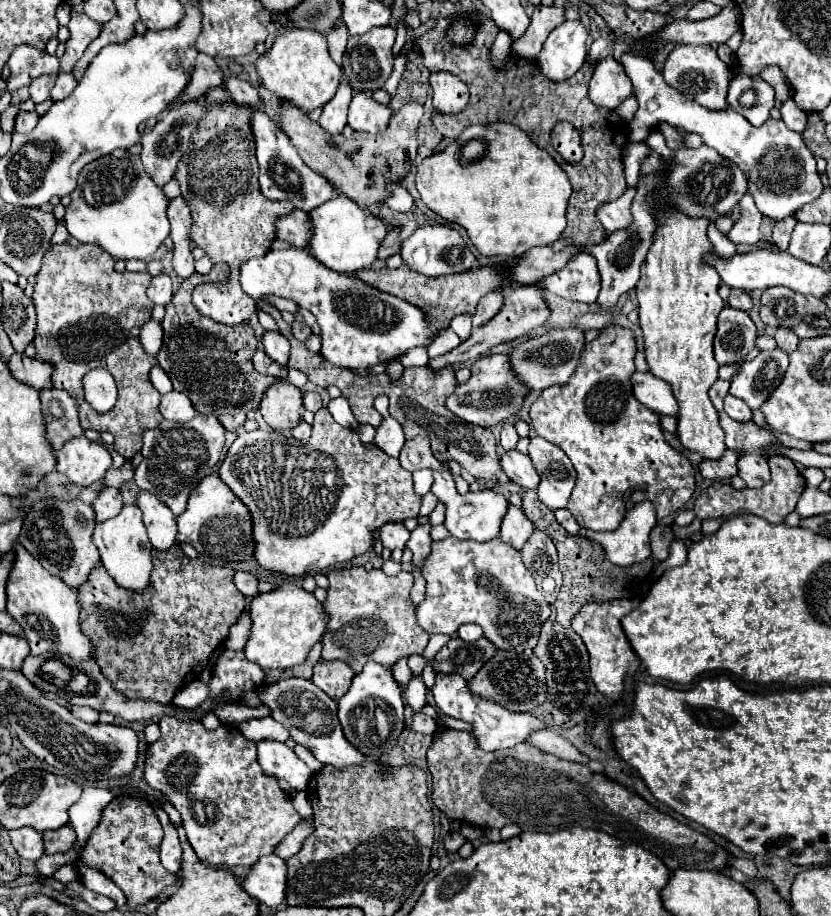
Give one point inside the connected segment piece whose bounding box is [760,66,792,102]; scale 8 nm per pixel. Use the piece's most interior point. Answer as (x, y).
(778, 81)

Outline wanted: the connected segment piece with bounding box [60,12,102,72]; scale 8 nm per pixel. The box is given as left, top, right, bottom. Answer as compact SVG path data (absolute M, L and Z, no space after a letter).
M72 12L70 22L68 22L70 38L66 42L66 52L60 58L60 70L62 72L72 72L74 64L80 60L84 50L92 40L98 38L102 26L94 20L90 20L84 12Z

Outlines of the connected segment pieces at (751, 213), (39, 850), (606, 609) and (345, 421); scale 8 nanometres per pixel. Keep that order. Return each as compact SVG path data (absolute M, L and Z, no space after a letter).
M748 194L740 200L740 210L742 218L734 224L728 238L734 244L756 244L760 240L758 228L762 222L762 214L752 206L752 198L748 198Z
M24 826L24 828L18 828L18 830L10 830L10 840L12 840L12 846L16 848L20 858L36 862L44 854L42 834L36 832L34 828Z
M632 598L632 600L610 600L610 602L600 602L600 604L586 604L572 618L572 630L576 630L576 634L580 634L580 638L584 640L584 644L588 648L590 674L592 674L596 688L614 700L622 698L624 676L628 672L636 672L640 666L640 660L638 660L636 652L632 650L632 646L622 630L622 624L620 624L622 616L626 616L636 606L640 606L640 602L642 602L640 598Z
M344 396L332 398L326 408L328 408L328 412L332 414L332 418L334 418L340 426L348 426L348 428L352 429L356 429L356 426L358 426L358 422L356 422L356 418L354 418L354 414L352 414L352 410L350 410L350 404L348 404L348 400L346 400Z

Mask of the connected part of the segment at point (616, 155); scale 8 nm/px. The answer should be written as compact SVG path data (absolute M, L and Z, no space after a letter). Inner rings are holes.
M472 14L478 20L478 28L474 34L474 40L470 46L458 46L448 40L448 20L440 18L436 28L420 36L418 48L422 52L422 62L428 70L448 70L454 72L470 90L470 102L468 106L458 114L442 114L432 112L432 122L438 128L438 132L446 138L456 140L464 128L472 124L492 124L492 122L510 122L520 126L540 148L548 150L548 154L564 168L572 182L572 196L568 200L568 226L562 232L562 236L552 244L554 250L562 250L568 244L580 244L580 246L594 246L604 242L606 230L600 226L600 220L596 218L596 210L604 202L612 202L620 198L620 194L626 190L624 182L624 166L622 166L622 150L628 144L628 122L622 120L616 112L604 110L600 106L594 106L588 98L588 80L594 72L594 64L586 62L572 78L554 82L548 80L538 62L526 62L526 58L508 56L502 70L496 70L490 62L490 46L494 44L494 30L496 24L490 18L484 18L482 14ZM568 120L582 136L584 146L584 158L578 164L568 164L552 146L550 134L556 122Z

